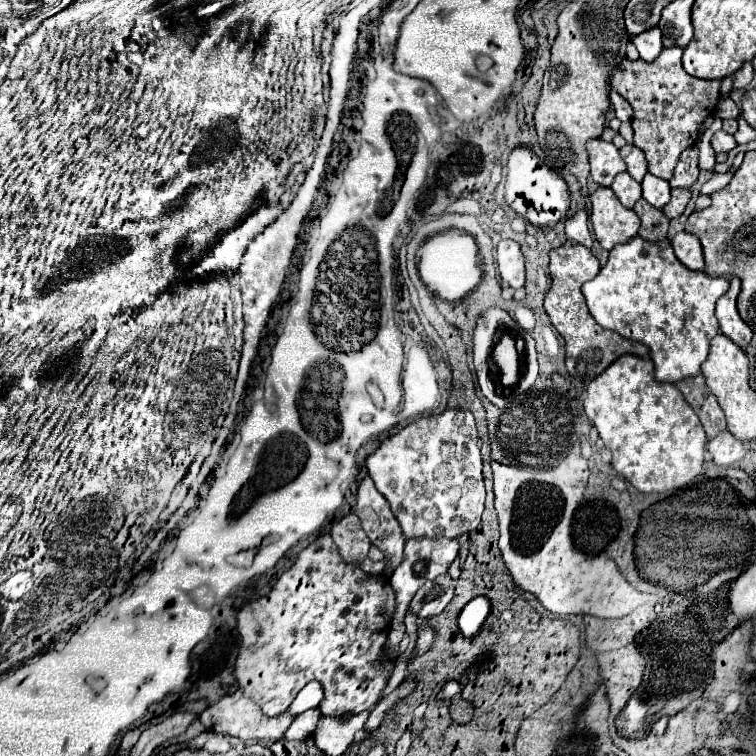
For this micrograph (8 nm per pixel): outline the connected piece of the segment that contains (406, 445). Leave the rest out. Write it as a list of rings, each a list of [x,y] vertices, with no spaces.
[[[448,408],[442,414],[420,418],[408,424],[398,434],[386,438],[378,450],[368,456],[366,466],[376,488],[390,502],[392,512],[398,518],[406,538],[458,538],[460,534],[468,534],[480,524],[486,490],[482,480],[480,438],[470,410]]]

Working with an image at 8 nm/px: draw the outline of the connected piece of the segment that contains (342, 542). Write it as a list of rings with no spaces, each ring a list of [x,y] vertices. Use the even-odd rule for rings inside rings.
[[[356,514],[344,516],[338,524],[332,526],[332,538],[338,544],[338,550],[346,562],[358,564],[368,556],[370,550],[370,540],[366,532],[360,526],[360,520]]]

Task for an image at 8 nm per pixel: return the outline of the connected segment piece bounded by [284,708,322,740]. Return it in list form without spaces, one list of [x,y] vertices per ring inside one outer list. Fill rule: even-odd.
[[[318,708],[306,710],[304,714],[300,714],[300,716],[290,724],[290,728],[286,730],[284,738],[286,738],[286,740],[304,740],[304,738],[308,738],[308,736],[312,734],[316,722],[318,722],[318,716],[322,716]]]

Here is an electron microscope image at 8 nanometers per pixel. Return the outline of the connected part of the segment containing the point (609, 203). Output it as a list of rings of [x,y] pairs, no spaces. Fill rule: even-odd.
[[[598,188],[594,194],[590,194],[590,204],[592,204],[592,208],[590,208],[592,230],[594,230],[596,240],[602,244],[602,248],[612,250],[616,244],[624,244],[624,242],[628,242],[630,238],[634,238],[638,234],[640,218],[636,216],[634,210],[624,208],[610,188]]]

